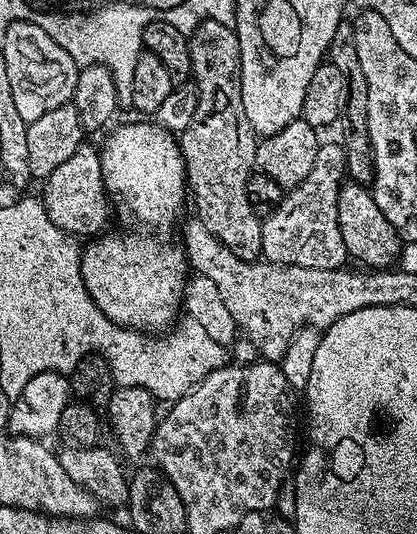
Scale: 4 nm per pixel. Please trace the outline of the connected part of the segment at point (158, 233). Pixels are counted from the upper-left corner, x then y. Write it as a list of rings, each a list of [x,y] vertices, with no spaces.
[[[140,121],[144,122],[128,122],[125,126],[118,127],[105,140],[104,147],[101,145],[98,150],[104,191],[115,205],[117,202],[124,209],[124,214],[130,221],[140,222],[140,227],[137,230],[124,230],[121,234],[104,232],[93,237],[89,241],[92,243],[85,245],[80,251],[80,271],[86,292],[90,292],[94,304],[98,304],[101,312],[115,326],[127,326],[141,332],[167,331],[181,313],[184,289],[190,277],[188,256],[184,253],[183,245],[176,243],[175,246],[171,242],[172,225],[181,221],[184,198],[186,202],[184,157],[177,139],[170,131],[163,130],[155,121]]]

